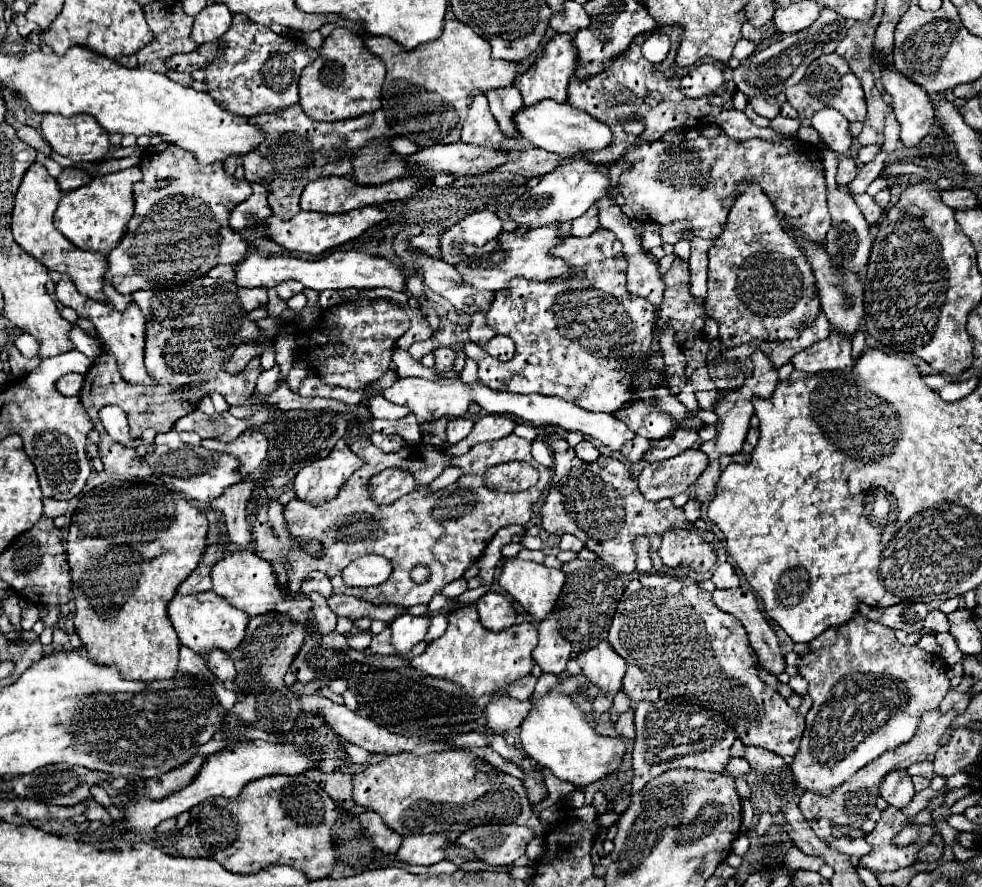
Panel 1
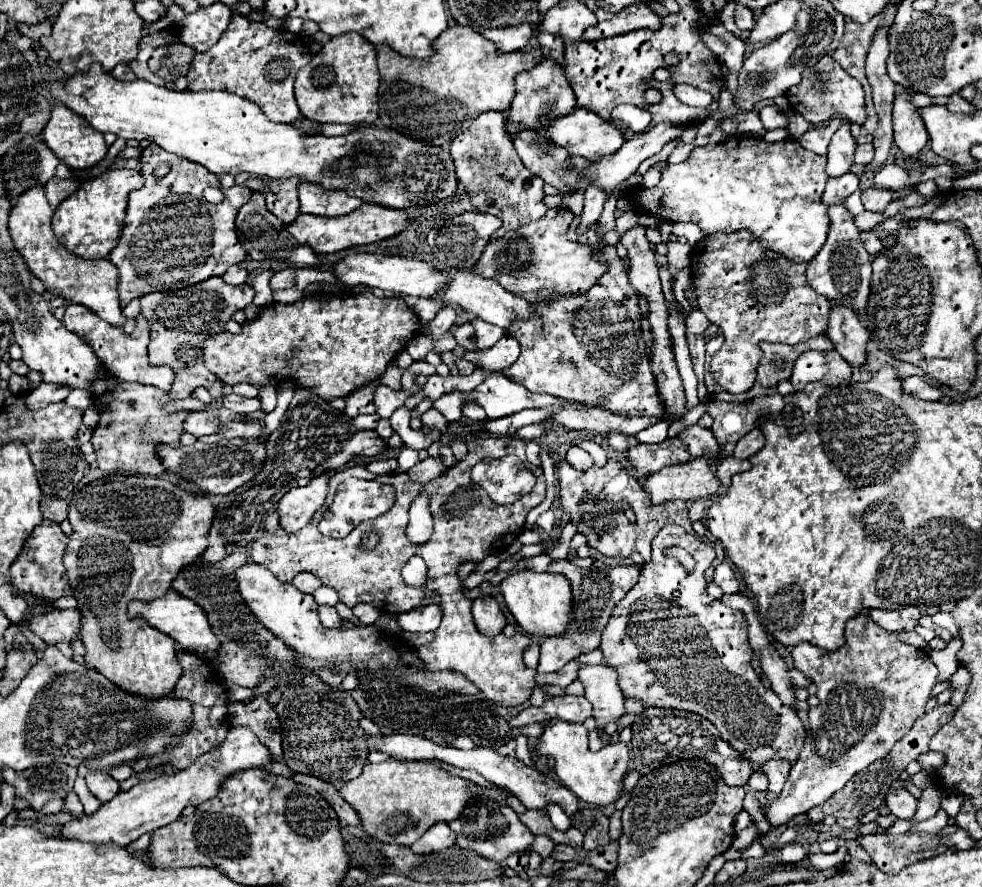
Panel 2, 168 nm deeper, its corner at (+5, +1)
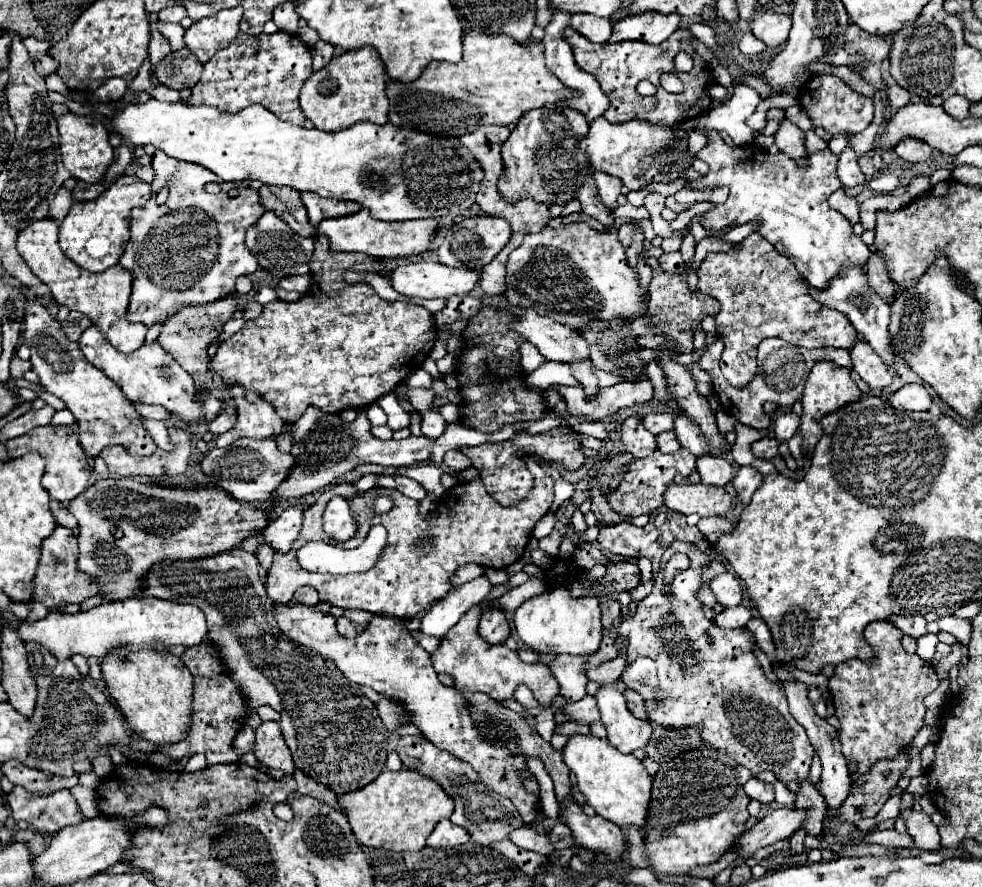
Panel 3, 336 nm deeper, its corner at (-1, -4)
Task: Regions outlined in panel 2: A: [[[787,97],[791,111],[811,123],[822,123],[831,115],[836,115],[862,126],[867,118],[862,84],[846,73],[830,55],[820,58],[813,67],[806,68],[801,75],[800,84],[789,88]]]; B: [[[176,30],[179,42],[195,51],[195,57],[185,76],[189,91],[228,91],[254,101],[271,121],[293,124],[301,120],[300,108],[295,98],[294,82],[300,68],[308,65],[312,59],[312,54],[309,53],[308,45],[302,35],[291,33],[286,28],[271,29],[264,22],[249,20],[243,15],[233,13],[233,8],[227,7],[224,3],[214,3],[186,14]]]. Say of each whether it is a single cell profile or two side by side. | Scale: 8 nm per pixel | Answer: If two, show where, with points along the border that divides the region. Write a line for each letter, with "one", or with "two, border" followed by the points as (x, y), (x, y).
A: one
B: two, border (233, 13), (217, 41), (205, 51), (195, 53)

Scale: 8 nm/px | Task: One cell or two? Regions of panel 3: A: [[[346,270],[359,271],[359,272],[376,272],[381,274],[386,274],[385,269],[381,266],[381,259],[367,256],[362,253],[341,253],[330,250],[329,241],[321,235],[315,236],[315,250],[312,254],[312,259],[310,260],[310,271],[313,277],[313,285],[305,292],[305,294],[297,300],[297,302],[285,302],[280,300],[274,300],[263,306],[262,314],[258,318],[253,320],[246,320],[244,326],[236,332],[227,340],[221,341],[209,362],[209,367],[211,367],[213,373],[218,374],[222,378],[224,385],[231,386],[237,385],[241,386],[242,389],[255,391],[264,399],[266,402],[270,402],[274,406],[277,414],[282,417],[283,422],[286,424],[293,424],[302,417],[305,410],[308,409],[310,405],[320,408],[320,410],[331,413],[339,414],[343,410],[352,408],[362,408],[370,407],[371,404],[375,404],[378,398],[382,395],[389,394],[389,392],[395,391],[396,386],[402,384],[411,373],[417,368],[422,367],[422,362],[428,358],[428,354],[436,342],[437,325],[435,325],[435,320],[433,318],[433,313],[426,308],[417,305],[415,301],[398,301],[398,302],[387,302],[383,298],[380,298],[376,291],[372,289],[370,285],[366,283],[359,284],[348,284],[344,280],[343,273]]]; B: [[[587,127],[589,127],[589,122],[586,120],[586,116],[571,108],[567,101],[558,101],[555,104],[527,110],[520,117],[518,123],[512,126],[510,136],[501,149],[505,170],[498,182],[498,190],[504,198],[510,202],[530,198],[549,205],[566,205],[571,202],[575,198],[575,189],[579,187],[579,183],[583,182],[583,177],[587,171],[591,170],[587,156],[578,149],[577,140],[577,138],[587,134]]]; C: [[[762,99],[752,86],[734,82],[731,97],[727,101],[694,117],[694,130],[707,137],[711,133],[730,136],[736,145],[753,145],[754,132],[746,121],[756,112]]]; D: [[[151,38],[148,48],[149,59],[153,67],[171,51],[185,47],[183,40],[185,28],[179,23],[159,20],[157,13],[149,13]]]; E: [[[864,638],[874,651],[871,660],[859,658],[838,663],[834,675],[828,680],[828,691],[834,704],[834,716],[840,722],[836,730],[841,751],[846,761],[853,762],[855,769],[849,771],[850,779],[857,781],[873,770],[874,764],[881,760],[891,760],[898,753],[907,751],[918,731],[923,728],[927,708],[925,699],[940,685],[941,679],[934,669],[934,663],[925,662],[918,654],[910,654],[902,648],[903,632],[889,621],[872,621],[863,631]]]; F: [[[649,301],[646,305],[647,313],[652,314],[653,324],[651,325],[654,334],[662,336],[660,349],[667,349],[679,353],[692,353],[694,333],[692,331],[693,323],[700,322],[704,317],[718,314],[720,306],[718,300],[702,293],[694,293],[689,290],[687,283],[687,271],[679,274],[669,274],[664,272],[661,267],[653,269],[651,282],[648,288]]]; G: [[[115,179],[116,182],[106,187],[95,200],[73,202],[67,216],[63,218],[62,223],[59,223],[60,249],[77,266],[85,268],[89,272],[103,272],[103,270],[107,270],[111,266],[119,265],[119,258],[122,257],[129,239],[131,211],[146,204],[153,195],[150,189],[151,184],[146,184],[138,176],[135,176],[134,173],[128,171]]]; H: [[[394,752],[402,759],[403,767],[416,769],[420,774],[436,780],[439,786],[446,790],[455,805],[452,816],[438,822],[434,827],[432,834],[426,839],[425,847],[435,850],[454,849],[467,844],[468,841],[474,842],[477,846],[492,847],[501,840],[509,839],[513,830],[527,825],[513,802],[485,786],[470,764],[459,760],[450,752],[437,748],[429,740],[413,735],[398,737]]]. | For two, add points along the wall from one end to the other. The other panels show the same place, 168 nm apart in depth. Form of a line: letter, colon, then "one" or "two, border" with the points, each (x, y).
A: one
B: one
C: one
D: two, border (157, 18), (154, 21), (155, 28), (168, 42), (172, 50)
E: one
F: one
G: one
H: two, border (449, 818), (453, 823), (463, 828), (471, 840)

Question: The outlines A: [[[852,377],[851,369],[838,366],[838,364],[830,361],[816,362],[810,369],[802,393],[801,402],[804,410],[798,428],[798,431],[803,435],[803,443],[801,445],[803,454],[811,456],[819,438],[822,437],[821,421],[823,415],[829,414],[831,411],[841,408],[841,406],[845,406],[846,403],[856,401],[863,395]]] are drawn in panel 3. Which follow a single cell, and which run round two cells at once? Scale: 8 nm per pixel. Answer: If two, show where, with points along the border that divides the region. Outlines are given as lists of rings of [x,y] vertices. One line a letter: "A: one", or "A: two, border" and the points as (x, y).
A: one

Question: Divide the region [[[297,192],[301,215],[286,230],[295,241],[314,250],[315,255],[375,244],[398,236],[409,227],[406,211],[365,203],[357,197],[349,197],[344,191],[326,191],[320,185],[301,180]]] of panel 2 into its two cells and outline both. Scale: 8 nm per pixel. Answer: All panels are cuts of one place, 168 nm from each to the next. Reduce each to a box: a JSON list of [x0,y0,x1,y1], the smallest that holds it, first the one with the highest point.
[[297,180,363,217],[286,202,410,255]]

